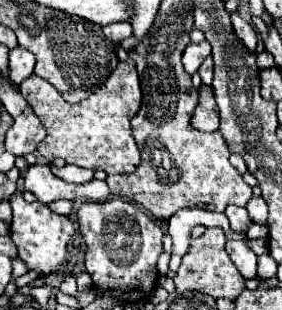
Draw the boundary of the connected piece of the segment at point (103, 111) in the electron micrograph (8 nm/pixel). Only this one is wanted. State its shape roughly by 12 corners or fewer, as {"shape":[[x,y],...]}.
{"shape":[[133,60],[65,102],[35,74],[19,90],[47,130],[45,160],[135,172],[129,122],[141,106]]}

